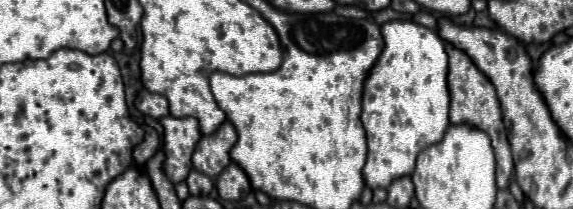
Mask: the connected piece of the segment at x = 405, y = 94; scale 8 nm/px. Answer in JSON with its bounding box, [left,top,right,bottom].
[361,20,449,188]

